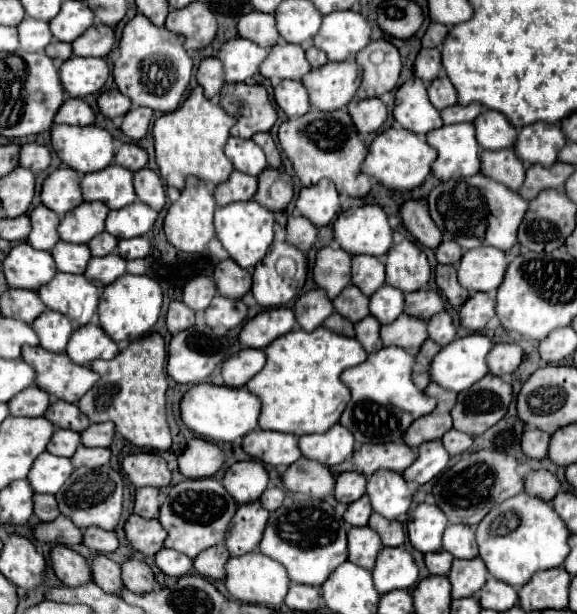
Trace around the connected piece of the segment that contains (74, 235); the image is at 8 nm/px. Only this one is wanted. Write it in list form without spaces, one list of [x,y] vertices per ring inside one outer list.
[[[100,201],[82,203],[82,207],[76,207],[62,217],[58,233],[62,241],[68,243],[90,243],[90,239],[104,231],[108,213],[110,209]]]

